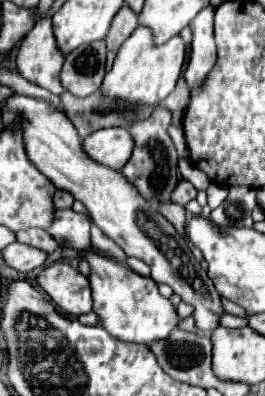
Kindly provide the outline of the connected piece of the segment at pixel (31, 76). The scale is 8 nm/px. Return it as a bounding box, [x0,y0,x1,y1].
[16,19,64,95]

